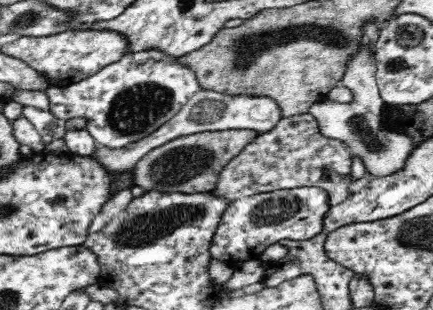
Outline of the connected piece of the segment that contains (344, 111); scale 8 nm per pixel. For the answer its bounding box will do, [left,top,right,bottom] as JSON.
[309,42,417,178]

